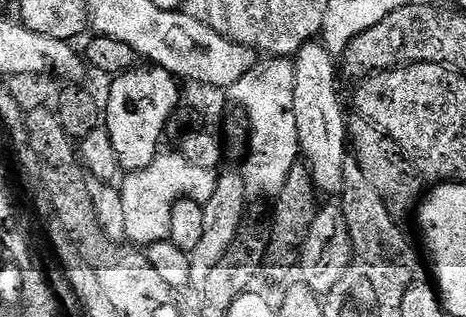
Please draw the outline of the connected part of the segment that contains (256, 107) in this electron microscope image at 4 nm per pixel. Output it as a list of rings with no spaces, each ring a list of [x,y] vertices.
[[[272,57],[264,62],[257,62],[246,76],[228,89],[231,102],[245,105],[254,101],[252,111],[246,115],[249,128],[248,155],[240,168],[244,187],[251,198],[273,198],[286,183],[293,165],[300,157],[297,122],[294,116],[294,73],[295,64],[286,57]]]

